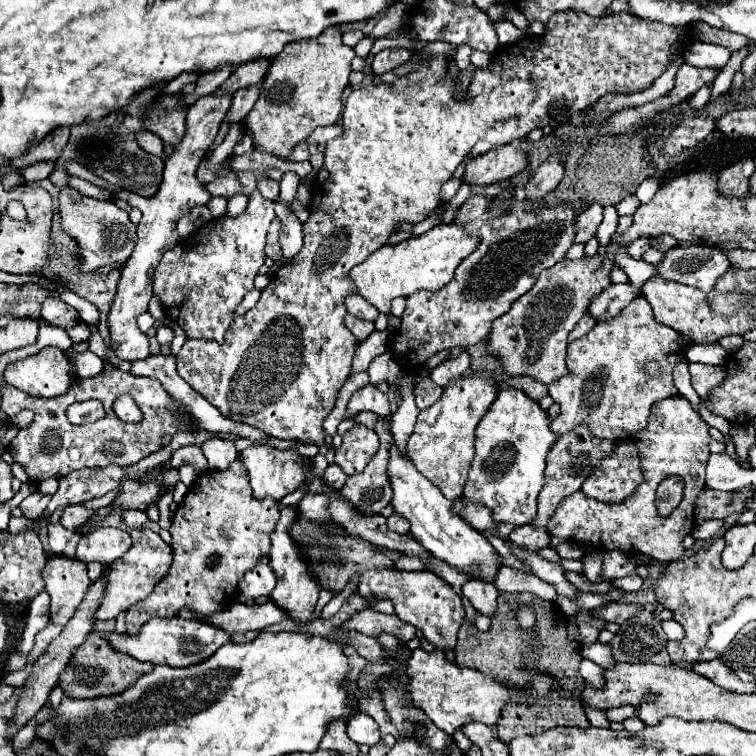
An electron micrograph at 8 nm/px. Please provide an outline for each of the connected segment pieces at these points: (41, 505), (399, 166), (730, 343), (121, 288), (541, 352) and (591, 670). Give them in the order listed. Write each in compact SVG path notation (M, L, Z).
M35 490L33 494L29 494L29 496L21 502L23 516L29 518L29 520L37 520L37 518L41 518L43 512L45 512L45 508L47 508L47 504L49 504L49 500L51 500L51 496L47 496L47 494Z
M433 56L431 62L423 62L417 70L413 70L407 76L401 76L395 84L379 84L379 86L365 86L365 88L357 88L349 94L347 102L345 102L345 110L343 110L343 136L335 138L331 142L327 142L325 148L325 162L313 182L311 188L311 202L309 202L309 218L303 222L303 248L301 252L293 258L293 262L285 264L285 268L281 268L281 272L275 272L271 276L269 286L261 292L259 302L255 304L255 308L251 308L249 312L245 312L245 316L237 316L229 328L229 332L225 334L225 342L217 344L217 342L207 342L207 340L185 340L181 352L177 354L177 372L179 376L189 382L191 388L195 388L197 392L201 392L201 396L205 396L223 416L229 416L229 420L237 420L243 424L249 424L253 428L261 428L261 432L273 436L273 438L281 438L281 440L299 440L303 444L317 444L323 446L323 420L327 418L327 414L333 410L337 394L341 390L341 386L345 384L345 380L351 374L351 360L355 354L355 346L357 346L357 338L345 328L343 318L347 314L345 308L345 298L351 294L357 294L357 288L353 284L353 280L349 278L349 270L363 262L371 252L375 252L377 248L381 248L383 244L387 244L389 236L393 234L395 226L401 222L409 222L409 224L417 224L421 220L425 220L439 204L441 204L441 186L455 174L457 166L467 158L467 154L471 152L471 148L475 146L477 140L481 140L485 136L485 132L499 120L511 120L517 116L525 116L529 112L529 106L535 98L535 86L531 82L522 82L519 79L512 79L503 82L493 88L489 94L485 96L475 96L469 102L459 102L455 100L455 88L453 88L453 74L457 72L455 64L455 56Z
M735 334L725 336L725 338L721 338L721 340L719 340L719 344L721 344L729 354L731 354L731 352L735 352L743 342L745 342L745 340L743 340L743 336L735 336Z
M209 94L209 96L203 96L203 100L197 100L197 104L193 104L187 110L185 136L181 138L181 144L177 144L173 154L165 160L163 182L161 182L155 196L143 198L143 196L137 196L133 192L115 194L115 200L125 198L131 206L139 208L141 214L143 214L141 222L137 224L135 250L121 268L117 294L115 294L115 300L113 300L109 316L107 316L109 334L111 334L111 348L115 350L117 358L121 358L121 360L135 362L135 360L145 360L151 354L149 352L149 340L137 326L137 316L147 312L147 308L149 308L149 300L153 296L153 288L151 288L149 280L153 276L153 268L157 266L157 260L159 260L161 252L167 252L169 248L175 248L175 244L179 242L179 234L175 230L177 220L183 214L187 214L191 208L205 206L211 198L207 188L195 178L195 170L197 170L201 158L205 158L207 148L215 140L217 130L221 126L221 120L223 120L225 112L229 110L229 104L231 104L231 96Z
M613 242L607 248L607 254L601 258L595 254L593 258L581 260L561 260L549 268L549 272L541 272L537 284L505 312L499 316L487 338L487 352L501 362L501 370L509 376L531 376L535 382L551 384L557 376L565 374L565 356L567 356L567 336L573 326L585 316L589 300L601 292L601 288L609 286L609 270L613 264L613 252L619 246Z
M583 660L583 662L581 662L581 676L583 676L585 682L589 682L589 684L595 686L595 688L601 688L601 686L603 686L603 682L601 682L601 678L599 678L599 676L603 676L601 666L597 666L597 664L591 662L591 660Z

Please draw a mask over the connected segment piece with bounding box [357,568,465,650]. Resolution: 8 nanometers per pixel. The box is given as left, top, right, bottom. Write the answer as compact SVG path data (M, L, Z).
M395 568L373 570L361 576L357 592L369 600L391 600L395 606L395 616L415 628L419 628L425 638L439 650L453 650L457 642L457 630L465 620L465 610L461 596L437 574L433 572L399 572Z

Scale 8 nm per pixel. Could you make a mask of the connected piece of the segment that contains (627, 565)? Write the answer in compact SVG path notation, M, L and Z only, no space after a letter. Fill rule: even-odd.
M607 550L603 552L603 570L601 570L601 578L605 582L623 578L633 574L637 568L635 558L631 558L629 554L621 552L621 550Z

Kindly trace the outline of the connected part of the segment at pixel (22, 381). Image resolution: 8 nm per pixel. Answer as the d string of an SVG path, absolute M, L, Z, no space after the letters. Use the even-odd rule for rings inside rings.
M43 348L33 356L7 364L3 378L7 384L27 392L29 396L41 398L61 396L71 384L69 362L59 348Z

